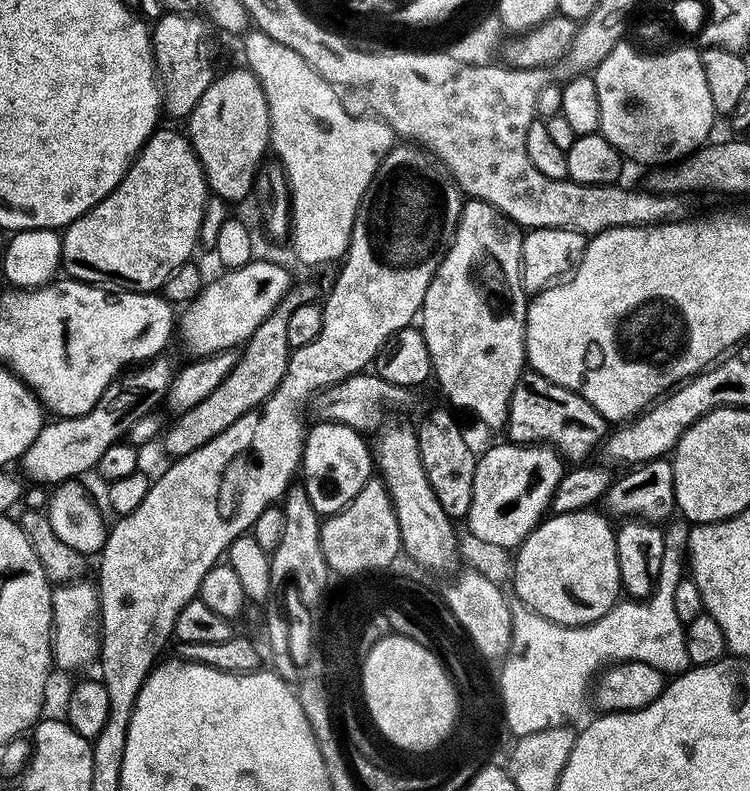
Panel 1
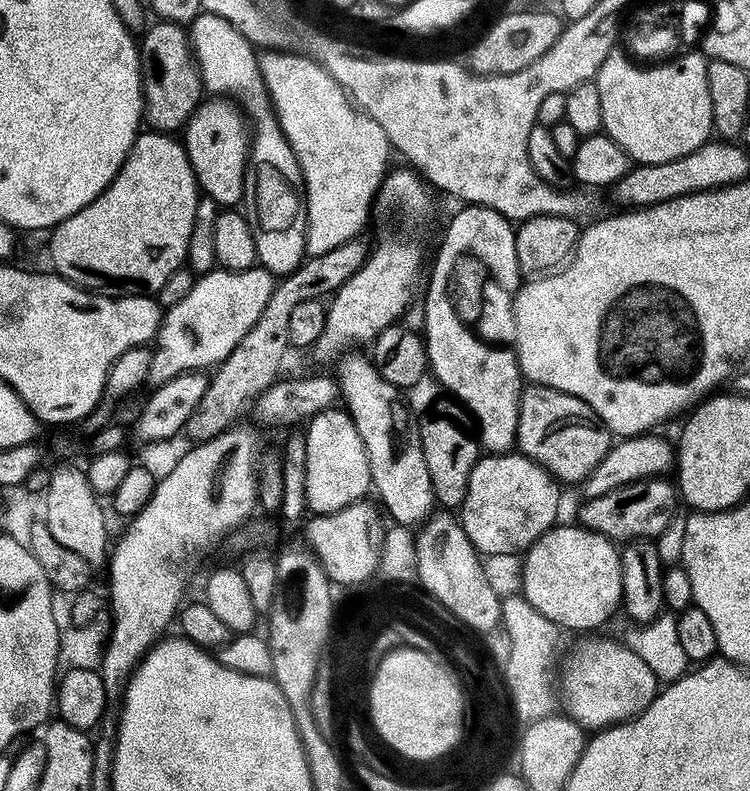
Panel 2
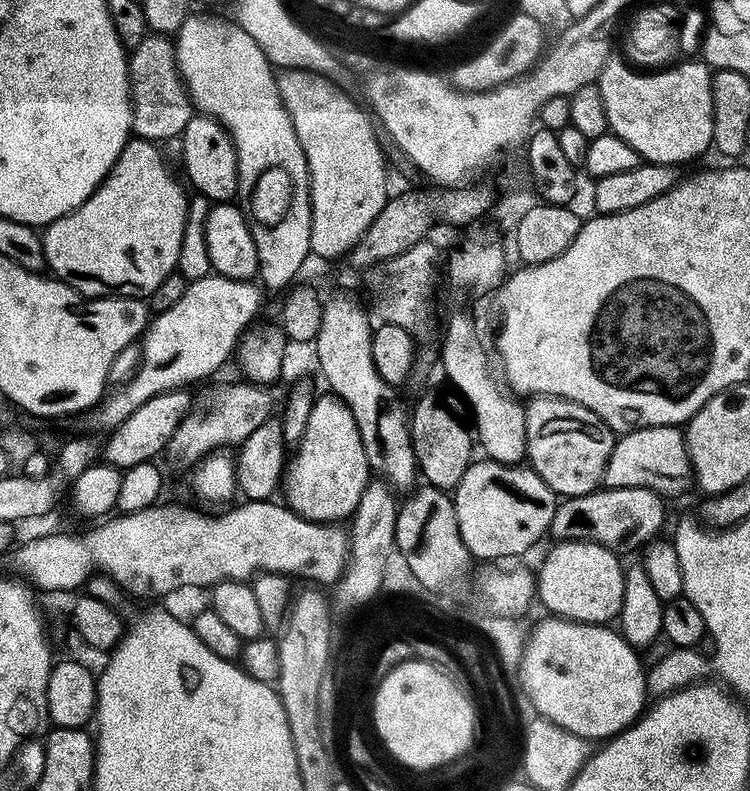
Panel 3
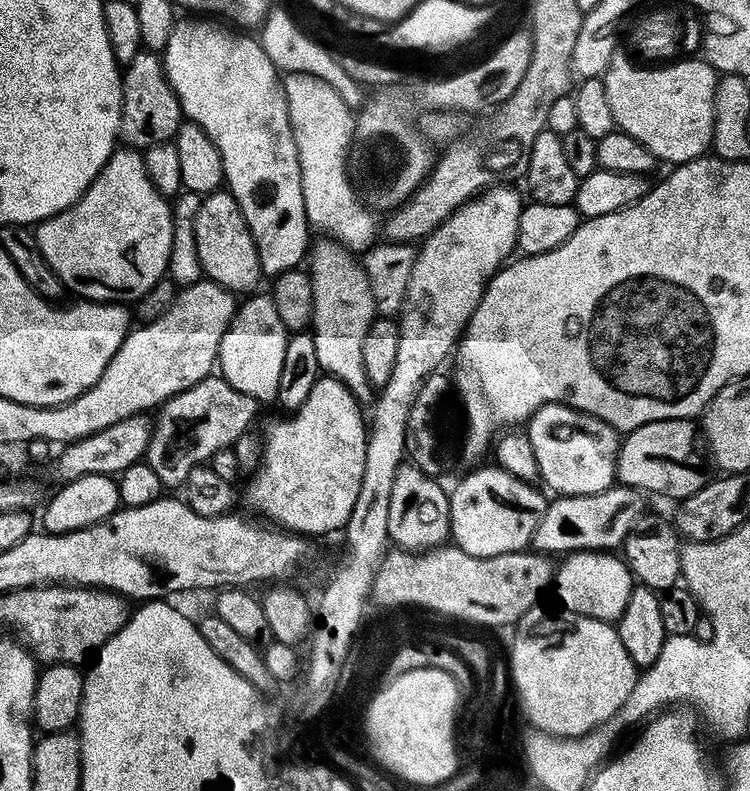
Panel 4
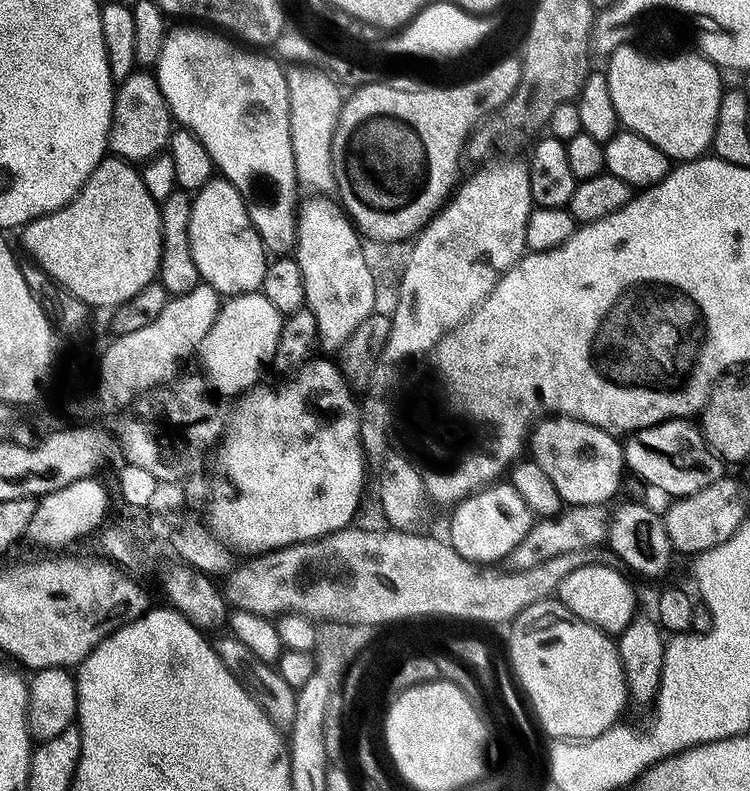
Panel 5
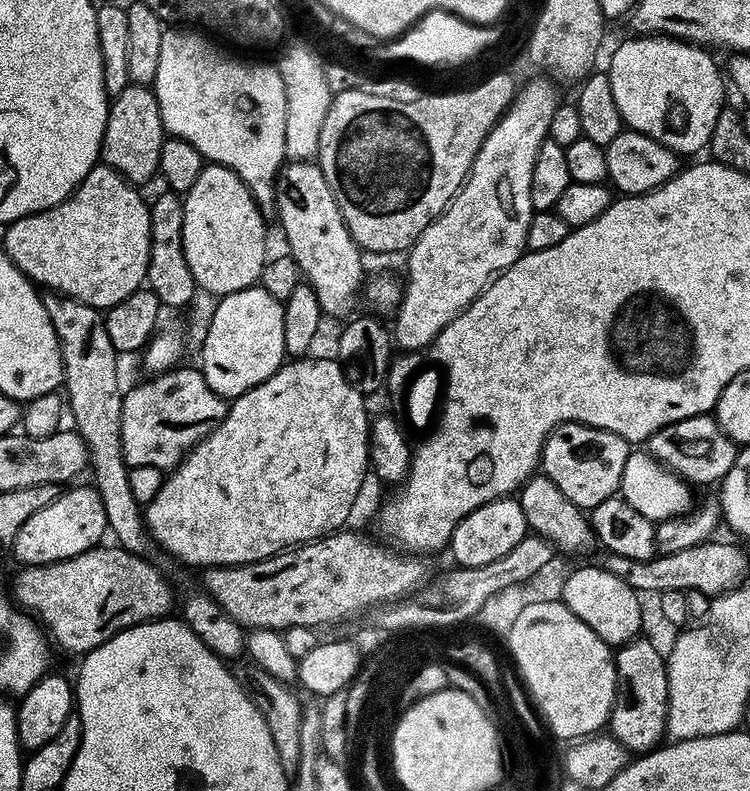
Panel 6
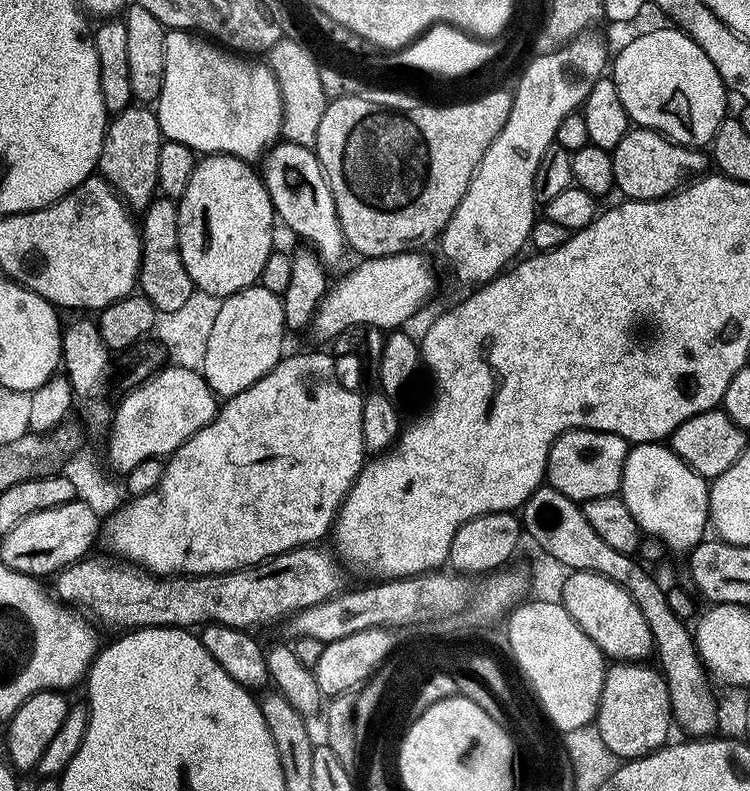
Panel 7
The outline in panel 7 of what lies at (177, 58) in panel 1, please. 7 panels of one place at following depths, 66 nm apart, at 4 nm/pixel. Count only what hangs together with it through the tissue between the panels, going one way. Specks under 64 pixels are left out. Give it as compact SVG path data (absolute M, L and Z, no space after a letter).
M148 106L124 108L109 119L108 127L104 129L98 172L120 193L129 209L143 210L157 195L158 150L161 143L160 123L155 111Z

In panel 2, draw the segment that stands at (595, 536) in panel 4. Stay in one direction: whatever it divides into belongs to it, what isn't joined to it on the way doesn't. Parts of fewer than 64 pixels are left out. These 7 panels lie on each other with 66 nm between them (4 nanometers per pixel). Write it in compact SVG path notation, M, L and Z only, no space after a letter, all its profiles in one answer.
M668 478L638 480L627 486L615 488L593 500L585 499L580 508L579 523L591 532L601 532L613 542L632 542L637 538L657 538L666 526L678 505L678 488Z

